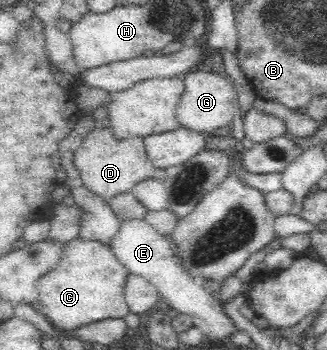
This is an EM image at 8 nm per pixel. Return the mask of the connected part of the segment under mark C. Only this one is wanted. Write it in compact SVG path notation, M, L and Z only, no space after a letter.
M78 236L65 243L61 260L53 270L37 280L35 292L39 298L34 304L51 324L71 333L79 326L106 318L125 318L129 305L125 302L124 288L130 272L114 255L110 245L85 240Z

